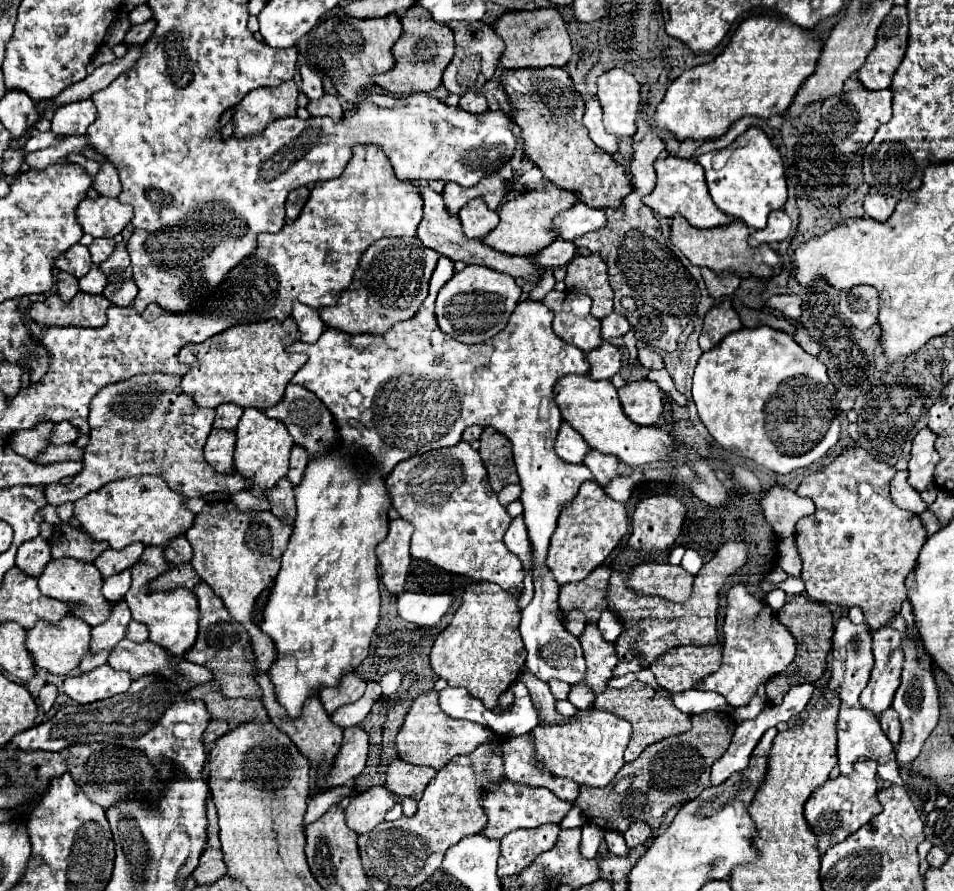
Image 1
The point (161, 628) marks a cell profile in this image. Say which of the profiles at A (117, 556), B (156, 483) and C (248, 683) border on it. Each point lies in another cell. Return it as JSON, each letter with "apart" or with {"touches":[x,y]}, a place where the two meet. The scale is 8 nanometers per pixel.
{"A":{"touches":[139,557]},"B":{"touches":[154,545]},"C":{"touches":[198,624]}}

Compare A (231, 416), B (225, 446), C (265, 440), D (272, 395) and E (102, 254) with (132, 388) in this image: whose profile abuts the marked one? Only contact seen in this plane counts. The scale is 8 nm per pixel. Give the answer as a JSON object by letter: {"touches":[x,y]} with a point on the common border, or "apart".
{"A":{"touches":[214,418]},"B":{"touches":[206,459]},"C":{"touches":[245,476]},"D":{"touches":[192,397]},"E":"apart"}

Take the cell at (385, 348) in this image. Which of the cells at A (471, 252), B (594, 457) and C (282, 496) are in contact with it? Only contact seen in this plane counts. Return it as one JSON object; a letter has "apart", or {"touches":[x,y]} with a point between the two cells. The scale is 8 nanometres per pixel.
{"A":{"touches":[447,257]},"B":{"touches":[588,469]},"C":{"touches":[295,506]}}

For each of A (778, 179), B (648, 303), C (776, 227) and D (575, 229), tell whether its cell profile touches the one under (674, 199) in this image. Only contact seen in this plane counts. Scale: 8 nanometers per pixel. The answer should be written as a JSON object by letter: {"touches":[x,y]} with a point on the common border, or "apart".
{"A":{"touches":[709,191]},"B":{"touches":[654,187]},"C":"apart","D":"apart"}

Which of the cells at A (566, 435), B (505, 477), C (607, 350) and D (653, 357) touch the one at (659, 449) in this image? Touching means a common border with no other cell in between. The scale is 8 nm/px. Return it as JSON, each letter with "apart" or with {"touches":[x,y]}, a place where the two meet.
{"A":{"touches":[578,433]},"B":"apart","C":{"touches":[597,379]},"D":"apart"}

